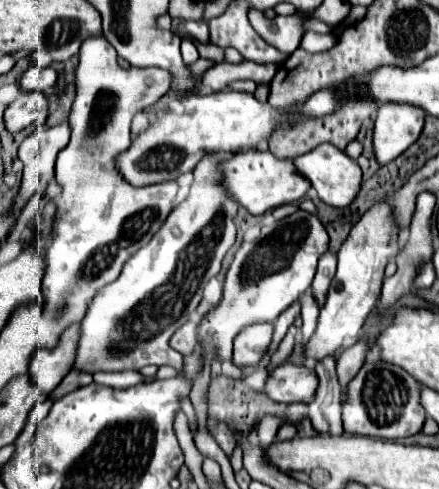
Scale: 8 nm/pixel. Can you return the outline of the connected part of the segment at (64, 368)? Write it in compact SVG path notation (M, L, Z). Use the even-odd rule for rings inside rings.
M79 324L71 326L53 350L39 350L31 360L33 382L45 396L49 396L71 370L71 352L75 352L75 332L79 332Z

